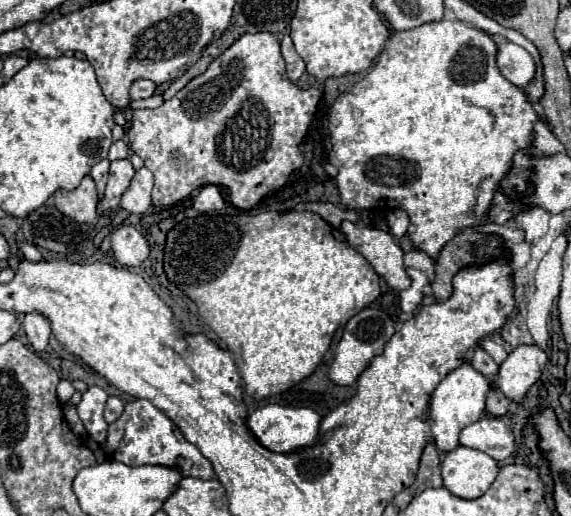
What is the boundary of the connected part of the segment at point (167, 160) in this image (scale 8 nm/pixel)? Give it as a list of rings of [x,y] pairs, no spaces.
[[[258,32],[258,34],[244,34],[240,40],[236,40],[236,44],[232,44],[232,48],[228,48],[226,52],[222,52],[210,66],[204,74],[196,76],[194,80],[190,80],[174,98],[166,100],[162,106],[154,108],[154,110],[134,110],[134,116],[132,116],[132,126],[128,130],[128,146],[132,148],[134,154],[138,154],[142,160],[144,160],[144,166],[154,174],[154,190],[152,190],[152,204],[154,206],[172,206],[184,198],[188,198],[196,188],[202,188],[202,186],[208,186],[208,184],[214,184],[214,186],[226,186],[230,190],[230,196],[232,196],[232,204],[240,210],[250,210],[254,208],[266,194],[274,192],[274,190],[280,190],[290,174],[294,170],[298,170],[304,162],[302,158],[302,152],[300,152],[300,142],[302,138],[306,136],[308,132],[308,126],[312,122],[312,116],[318,108],[318,102],[320,102],[320,96],[322,92],[318,88],[300,88],[296,86],[294,82],[288,80],[286,76],[286,62],[282,58],[282,52],[280,52],[280,44],[278,40],[274,38],[274,34],[270,32]]]

